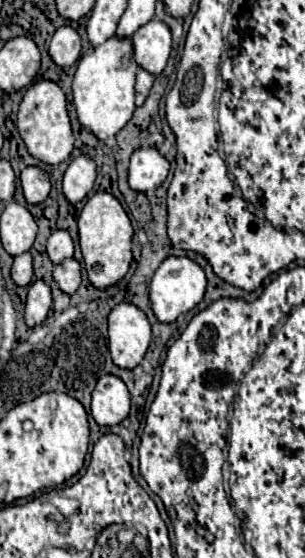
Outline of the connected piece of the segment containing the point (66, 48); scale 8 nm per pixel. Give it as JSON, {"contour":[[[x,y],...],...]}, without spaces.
{"contour":[[[59,27],[49,43],[49,55],[59,67],[73,67],[81,57],[81,37],[71,27]]]}

